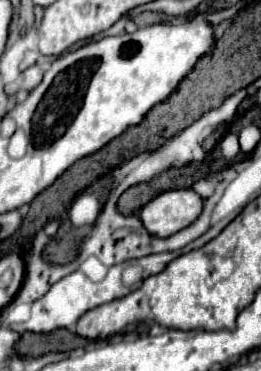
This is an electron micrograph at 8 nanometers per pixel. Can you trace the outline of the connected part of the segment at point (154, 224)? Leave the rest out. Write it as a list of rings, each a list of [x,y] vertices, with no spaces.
[[[192,189],[166,191],[140,209],[144,227],[156,237],[170,237],[192,225],[202,213],[202,197]]]

